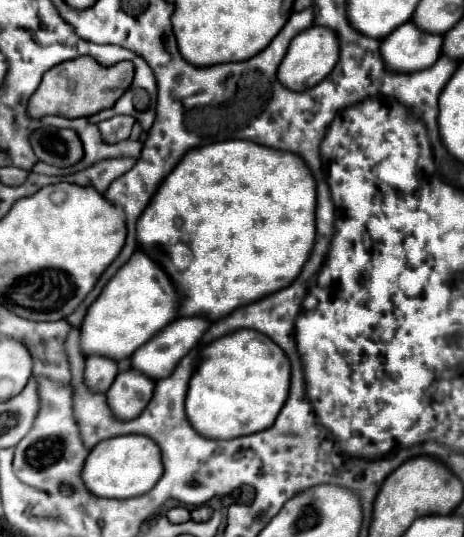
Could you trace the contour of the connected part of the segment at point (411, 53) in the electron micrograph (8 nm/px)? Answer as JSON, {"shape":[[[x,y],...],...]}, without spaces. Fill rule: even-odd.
{"shape":[[[405,22],[381,40],[379,50],[389,72],[411,74],[435,64],[435,60],[441,56],[441,40],[441,36],[419,32],[413,22]]]}

